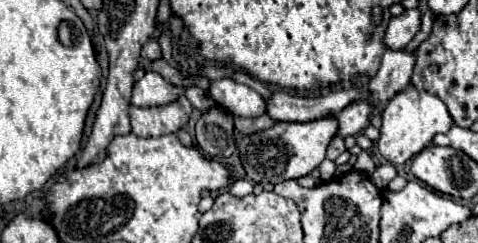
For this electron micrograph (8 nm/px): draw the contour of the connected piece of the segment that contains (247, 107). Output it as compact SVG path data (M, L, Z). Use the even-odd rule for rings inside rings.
M233 79L211 81L209 93L223 109L237 117L259 117L265 113L265 101L251 87Z

